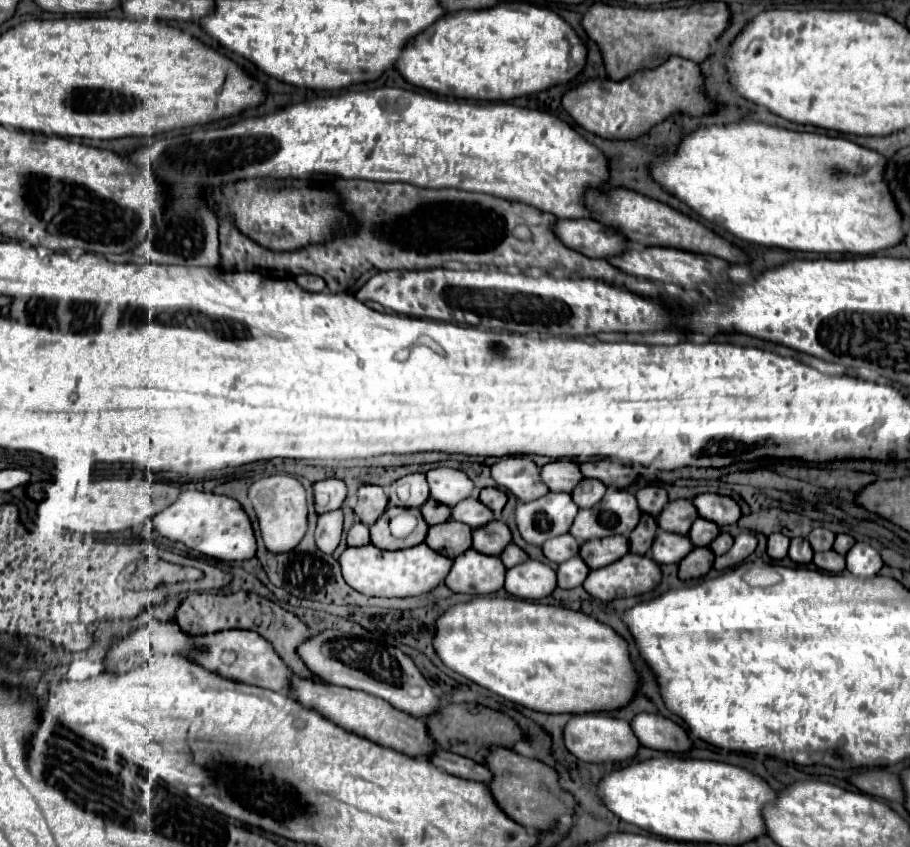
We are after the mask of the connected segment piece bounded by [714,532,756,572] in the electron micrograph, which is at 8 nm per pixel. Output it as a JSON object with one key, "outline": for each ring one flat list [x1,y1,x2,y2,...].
{"outline":[[742,532,740,536,736,536,734,546,732,546,724,556,716,558,714,568,720,572,720,570,726,570,726,568,738,566,738,564,742,564,754,550,756,550,756,536,754,536,752,532]]}

